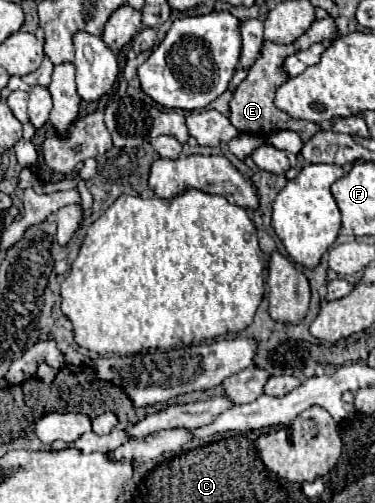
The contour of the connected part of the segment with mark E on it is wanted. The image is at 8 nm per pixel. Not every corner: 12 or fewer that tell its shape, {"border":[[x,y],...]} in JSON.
{"border":[[331,17],[295,43],[265,41],[229,103],[241,133],[295,131],[309,141],[321,127],[273,105],[289,79],[285,57],[337,35]]}

